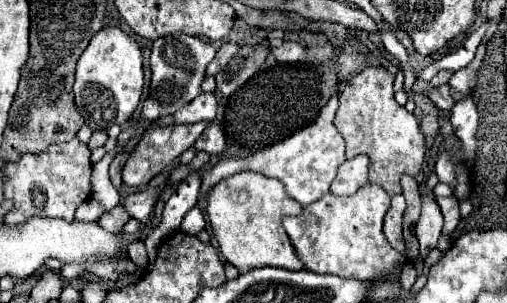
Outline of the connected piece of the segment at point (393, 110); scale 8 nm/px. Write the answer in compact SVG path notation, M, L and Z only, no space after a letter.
M367 66L343 86L343 92L339 94L339 110L335 114L335 126L347 142L347 158L355 158L357 154L367 154L371 160L369 182L381 186L389 196L401 194L399 180L403 174L417 176L421 172L421 166L423 166L423 160L427 154L425 136L419 128L419 120L415 118L415 114L407 112L405 106L397 104L395 96L393 96L393 76L385 68Z

